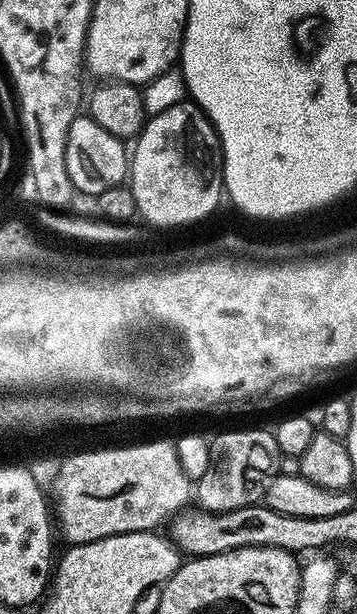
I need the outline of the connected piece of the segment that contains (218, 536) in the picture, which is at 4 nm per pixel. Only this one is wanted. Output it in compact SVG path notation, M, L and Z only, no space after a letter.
M248 506L238 511L222 514L207 513L190 507L176 515L171 522L173 542L190 557L213 553L237 552L244 548L286 550L302 553L306 549L322 547L329 543L326 535L312 535L316 523L304 517L289 517L273 510L271 506Z

